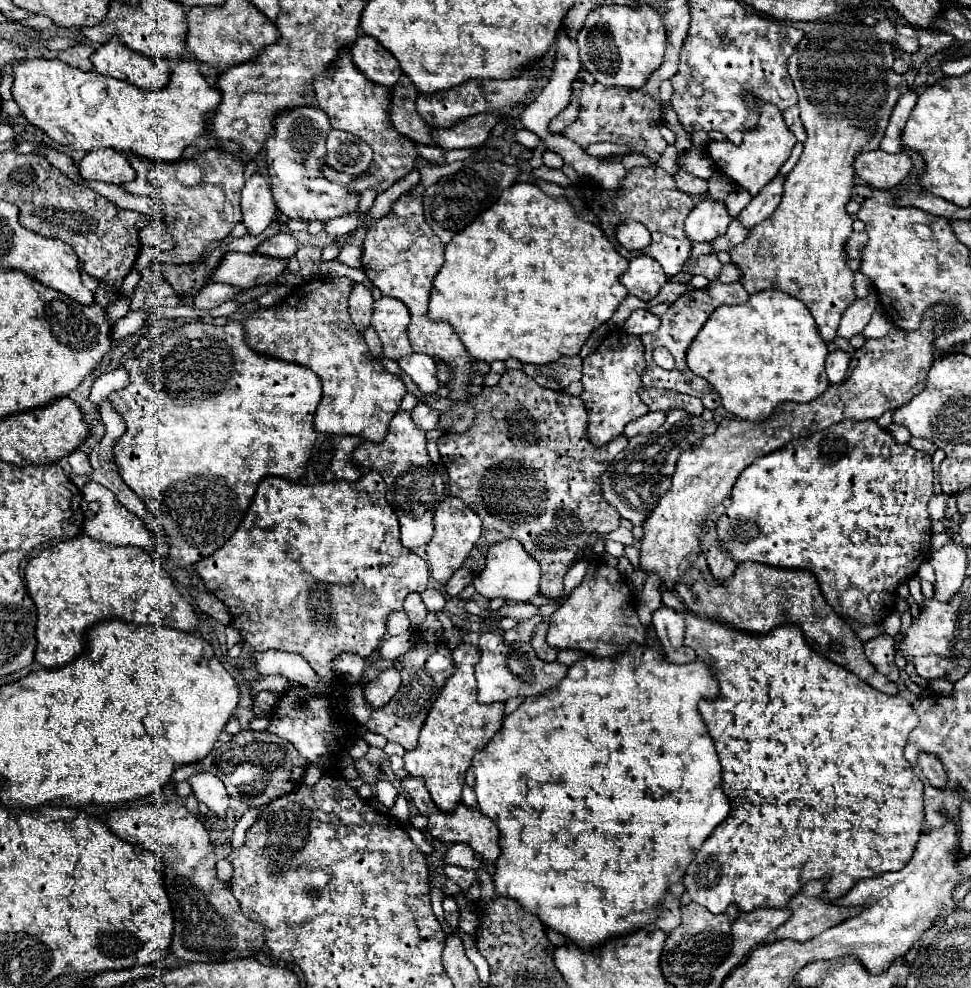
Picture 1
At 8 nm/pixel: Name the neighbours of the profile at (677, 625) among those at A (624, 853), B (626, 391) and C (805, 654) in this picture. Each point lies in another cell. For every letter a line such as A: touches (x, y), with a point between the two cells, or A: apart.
A: touches (675, 662)
B: apart
C: touches (684, 629)

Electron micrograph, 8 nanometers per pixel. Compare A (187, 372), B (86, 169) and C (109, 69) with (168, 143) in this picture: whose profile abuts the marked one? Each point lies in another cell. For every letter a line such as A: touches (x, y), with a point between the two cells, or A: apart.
A: apart
B: touches (109, 148)
C: touches (134, 84)

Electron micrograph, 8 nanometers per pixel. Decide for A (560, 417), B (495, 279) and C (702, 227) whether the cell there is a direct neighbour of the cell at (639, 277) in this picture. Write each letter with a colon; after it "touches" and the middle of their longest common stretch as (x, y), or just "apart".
A: apart
B: touches (621, 276)
C: apart

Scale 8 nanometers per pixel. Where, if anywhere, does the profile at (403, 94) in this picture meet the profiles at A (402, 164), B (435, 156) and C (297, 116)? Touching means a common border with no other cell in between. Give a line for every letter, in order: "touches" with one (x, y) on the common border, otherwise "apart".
A: touches (392, 123)
B: touches (425, 144)
C: apart

